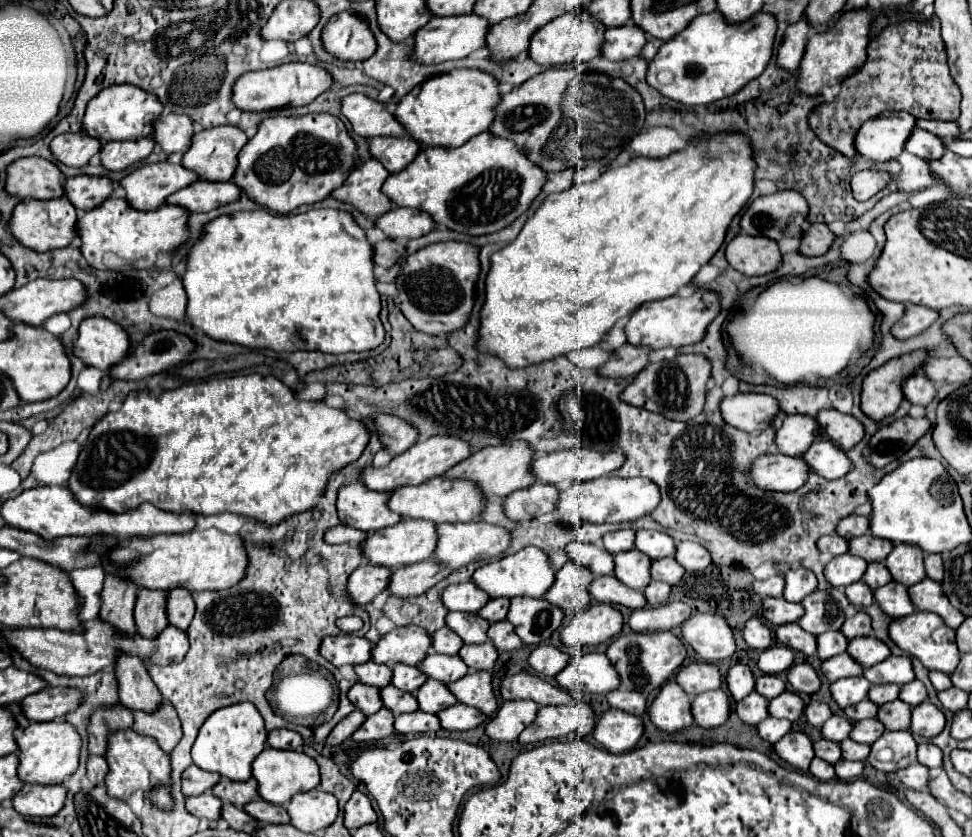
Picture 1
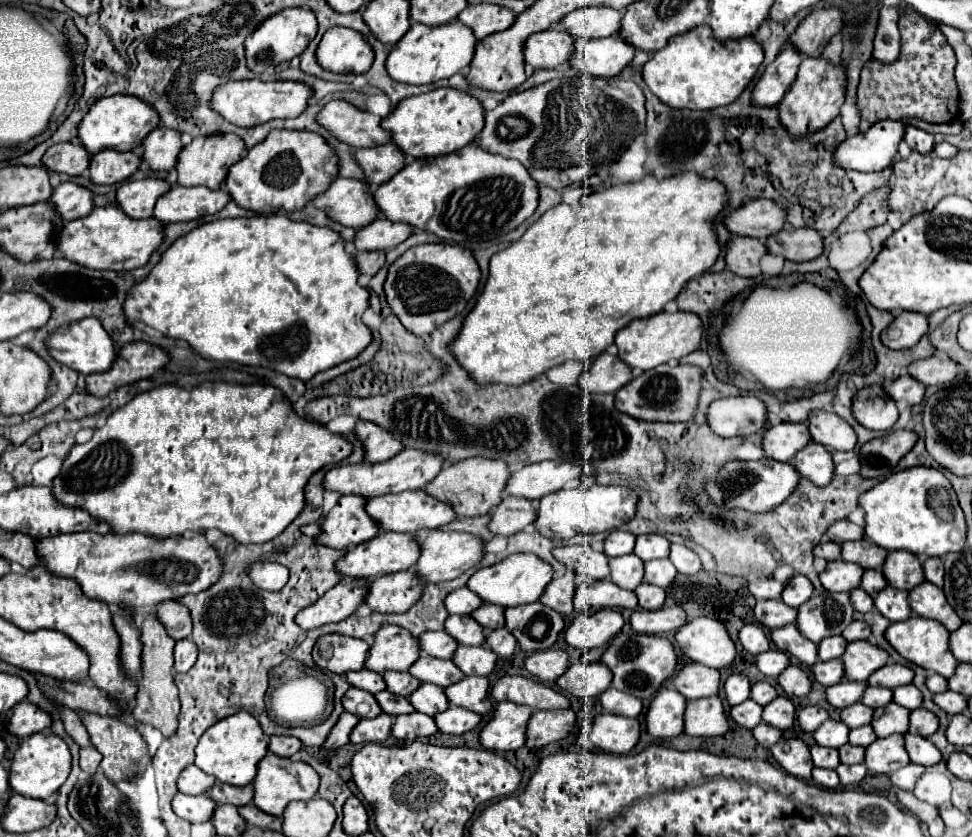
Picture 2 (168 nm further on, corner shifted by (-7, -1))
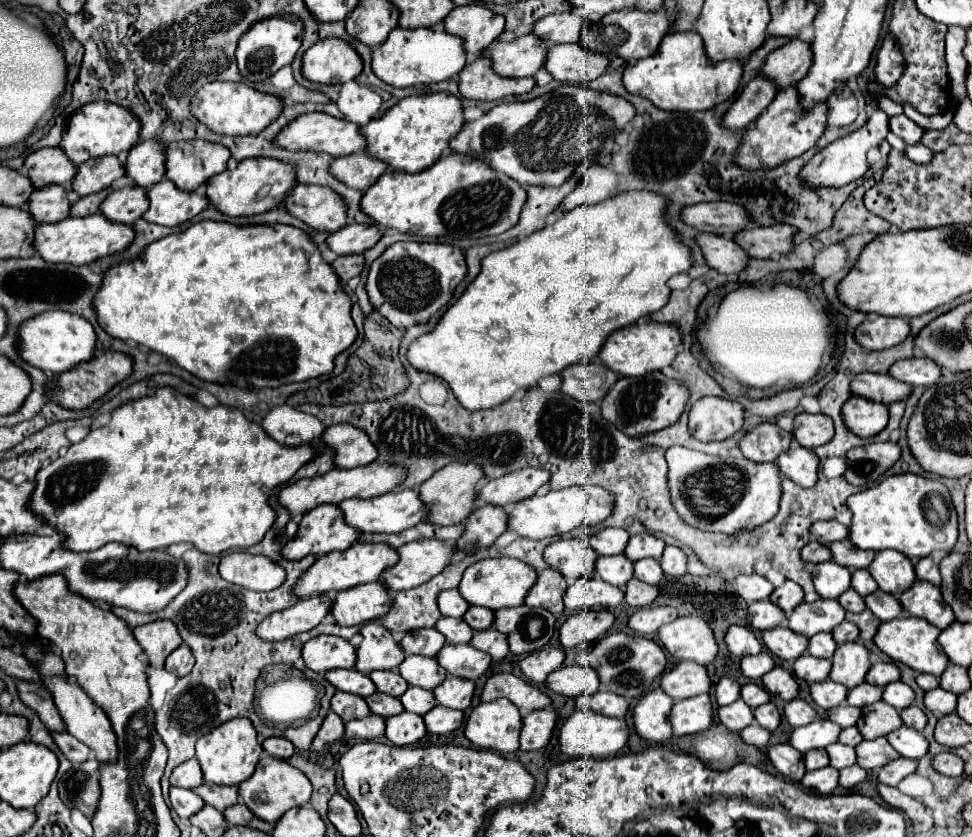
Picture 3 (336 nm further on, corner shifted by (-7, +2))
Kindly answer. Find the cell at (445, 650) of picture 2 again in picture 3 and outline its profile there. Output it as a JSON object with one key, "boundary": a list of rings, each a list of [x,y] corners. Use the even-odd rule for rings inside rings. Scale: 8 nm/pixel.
{"boundary":[[[434,628],[428,630],[412,630],[406,632],[404,638],[400,640],[400,648],[404,654],[418,654],[418,656],[436,656],[436,652],[444,646],[444,636],[436,632]]]}

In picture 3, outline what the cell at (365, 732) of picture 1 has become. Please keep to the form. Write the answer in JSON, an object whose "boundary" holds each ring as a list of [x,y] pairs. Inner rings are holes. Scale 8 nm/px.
{"boundary":[[[366,716],[354,722],[346,722],[344,726],[346,740],[376,740],[384,734],[384,718],[382,716]]]}

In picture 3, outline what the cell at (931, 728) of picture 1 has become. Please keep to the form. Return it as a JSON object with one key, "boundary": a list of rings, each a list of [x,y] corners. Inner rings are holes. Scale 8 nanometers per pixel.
{"boundary":[[[908,706],[908,708],[900,710],[900,718],[902,718],[902,722],[904,722],[906,726],[910,726],[910,728],[914,728],[914,730],[922,730],[924,724],[926,724],[924,712],[922,712],[920,708],[916,708],[916,706]]]}

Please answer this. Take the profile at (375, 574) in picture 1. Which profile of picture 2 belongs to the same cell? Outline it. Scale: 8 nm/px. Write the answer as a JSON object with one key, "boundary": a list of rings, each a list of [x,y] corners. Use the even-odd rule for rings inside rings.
{"boundary":[[[342,579],[336,587],[326,591],[314,605],[296,615],[296,623],[306,629],[314,629],[326,623],[342,621],[350,617],[358,607],[366,603],[370,579]]]}

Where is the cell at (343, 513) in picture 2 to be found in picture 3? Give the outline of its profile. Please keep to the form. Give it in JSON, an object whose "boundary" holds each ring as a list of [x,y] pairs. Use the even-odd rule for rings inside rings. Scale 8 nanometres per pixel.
{"boundary":[[[322,504],[304,514],[294,538],[282,548],[282,558],[302,560],[308,554],[324,556],[334,550],[346,550],[356,542],[358,532],[344,524],[336,504]]]}

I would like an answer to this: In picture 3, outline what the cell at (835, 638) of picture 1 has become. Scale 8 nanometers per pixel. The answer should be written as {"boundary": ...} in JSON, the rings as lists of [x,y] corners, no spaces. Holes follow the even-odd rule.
{"boundary":[[[816,634],[816,636],[810,638],[806,652],[810,656],[816,656],[816,658],[832,658],[836,646],[838,644],[832,640],[830,634]]]}

